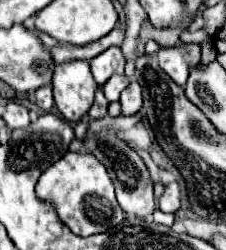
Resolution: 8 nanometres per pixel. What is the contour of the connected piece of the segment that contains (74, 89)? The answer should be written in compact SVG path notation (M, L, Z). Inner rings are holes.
M87 60L67 62L55 66L51 90L55 96L55 106L69 122L79 122L93 104L93 94L97 84L91 76Z

